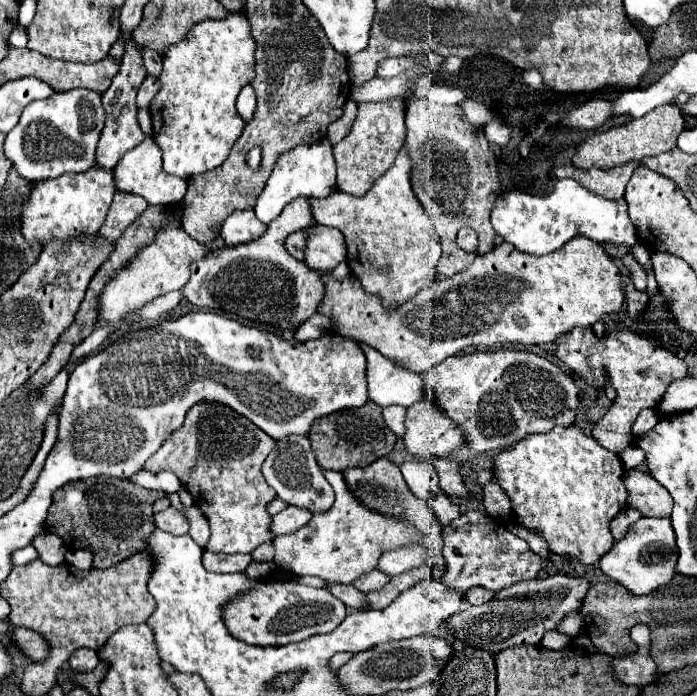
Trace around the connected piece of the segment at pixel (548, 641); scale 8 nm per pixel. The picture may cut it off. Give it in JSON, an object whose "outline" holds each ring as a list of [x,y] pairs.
{"outline":[[[548,631],[542,637],[542,645],[548,649],[564,649],[570,645],[570,639],[568,639],[568,635],[562,635],[560,631]]]}

